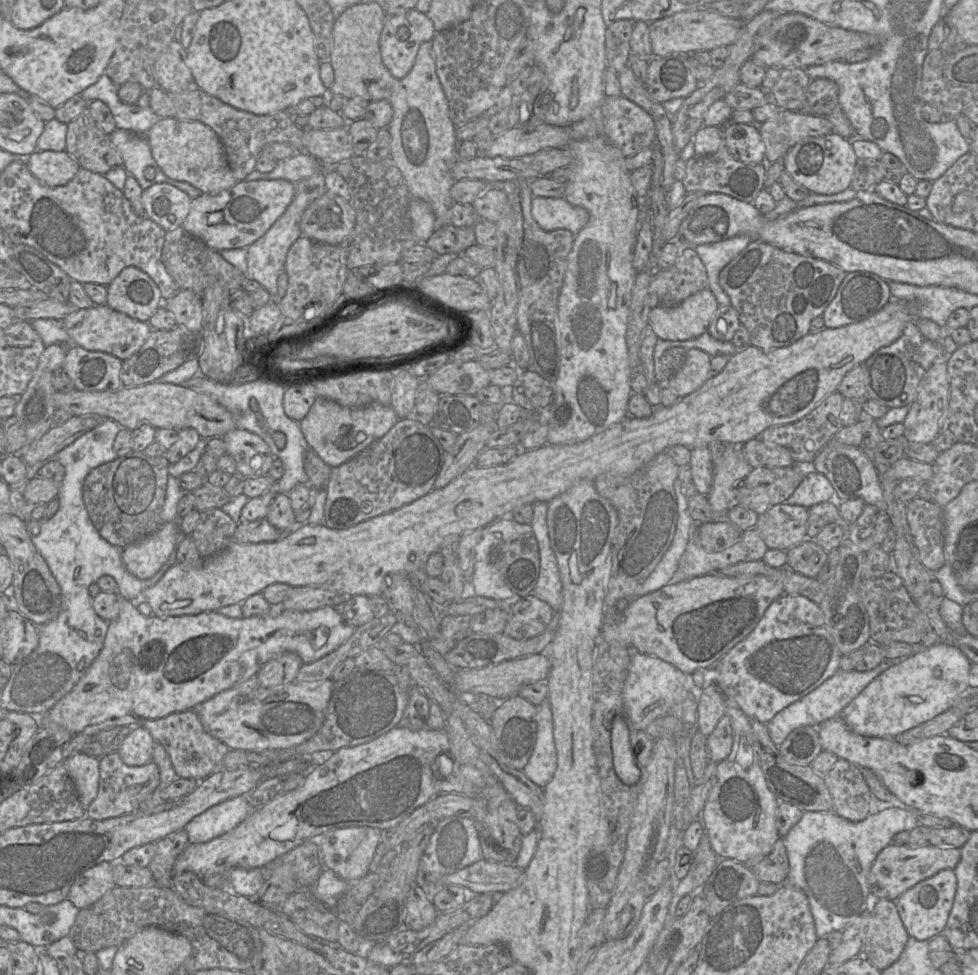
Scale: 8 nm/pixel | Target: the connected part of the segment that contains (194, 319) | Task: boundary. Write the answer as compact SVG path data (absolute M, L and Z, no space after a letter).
M180 290L172 298L163 300L161 306L174 315L177 326L182 326L193 333L200 333L202 328L200 296L190 290Z

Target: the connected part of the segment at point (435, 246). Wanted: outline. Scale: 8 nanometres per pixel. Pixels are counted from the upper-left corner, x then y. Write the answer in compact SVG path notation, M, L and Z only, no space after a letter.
M443 225L421 244L429 247L439 256L451 253L462 254L467 248L476 245L474 227Z

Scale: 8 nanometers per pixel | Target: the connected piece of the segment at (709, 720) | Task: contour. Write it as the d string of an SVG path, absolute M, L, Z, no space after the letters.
M715 684L705 685L697 706L697 730L707 738L725 714L726 704L721 690Z

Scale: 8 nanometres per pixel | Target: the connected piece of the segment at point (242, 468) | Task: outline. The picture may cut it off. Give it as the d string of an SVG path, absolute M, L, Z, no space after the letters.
M234 428L222 436L226 453L235 461L236 473L243 477L264 476L276 457L258 435Z

